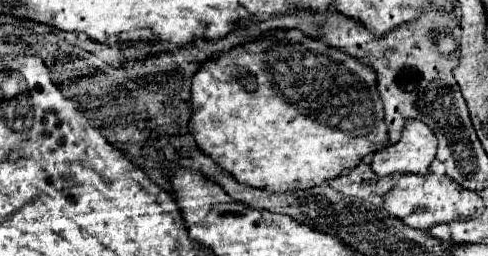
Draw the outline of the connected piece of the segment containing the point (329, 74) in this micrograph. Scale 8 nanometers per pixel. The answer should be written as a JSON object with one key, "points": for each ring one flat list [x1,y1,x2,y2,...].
{"points":[[303,37,301,43,275,45,271,49,259,51,259,53,247,51,243,45,237,45,229,53,221,53,219,59,207,59,205,63,201,63,201,67,191,77,191,105,193,105,193,115,189,119,189,131,191,131,197,147,205,155,209,155,215,163,219,163,239,183,249,185,249,187,261,187,271,193,289,191,289,189,307,189,307,187,319,185,323,181,329,181,335,175,341,175,343,169,355,167,365,155,375,153,387,145,387,127,383,121,383,103,381,103,379,91,377,91,375,71,371,67,363,65,359,59,347,55,345,51,341,51,337,47,329,47,323,41,313,39,313,37]]}

